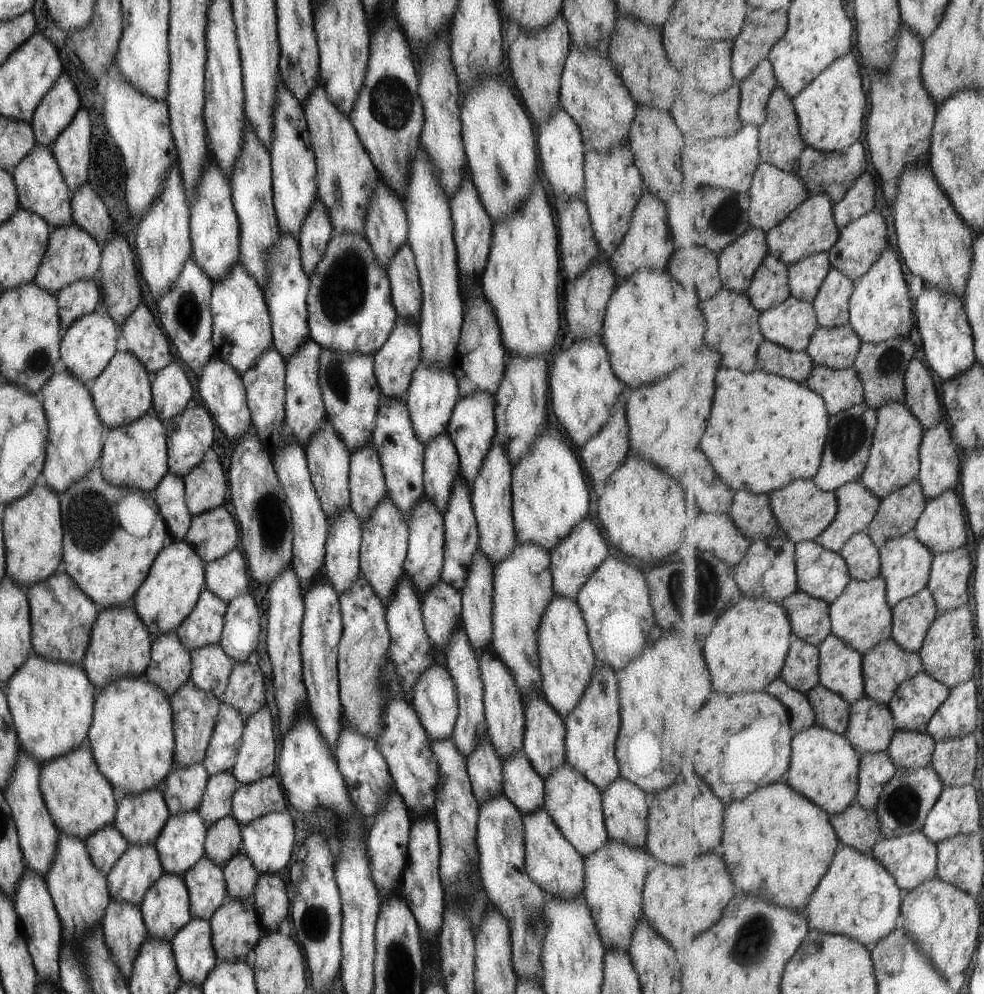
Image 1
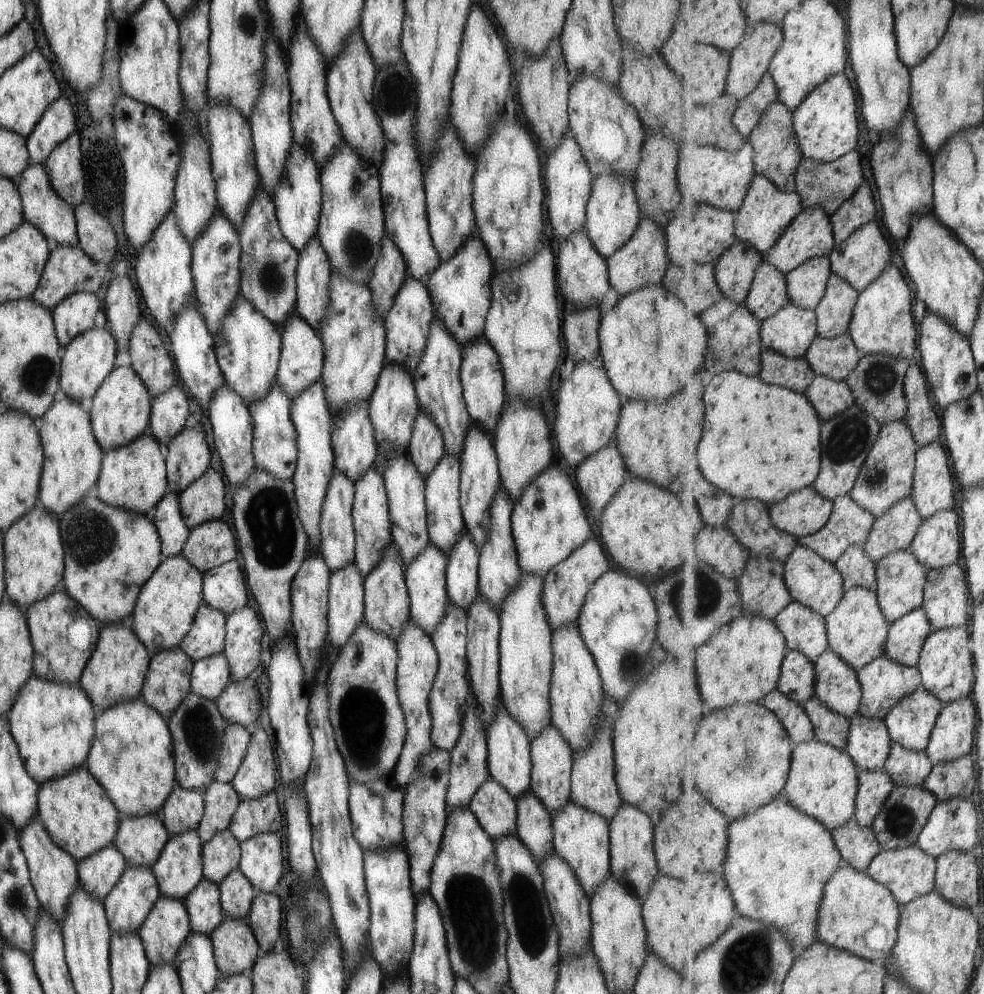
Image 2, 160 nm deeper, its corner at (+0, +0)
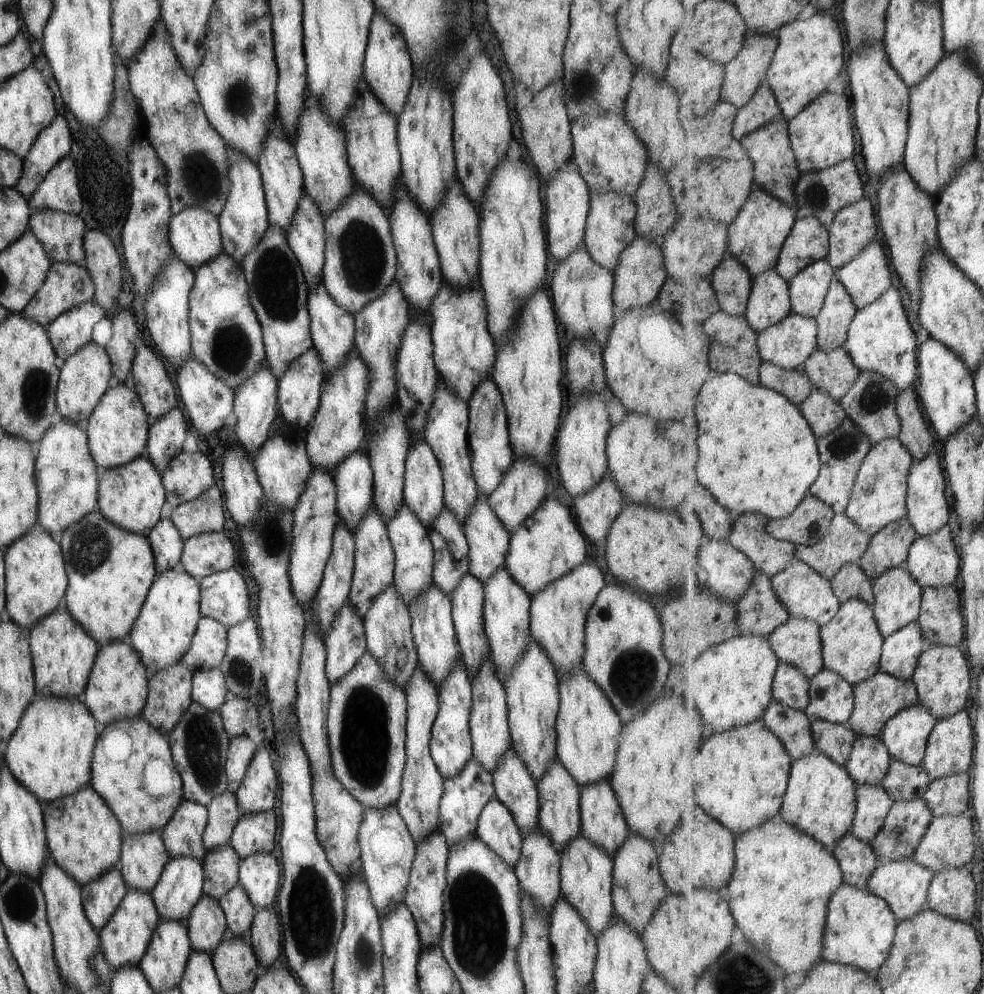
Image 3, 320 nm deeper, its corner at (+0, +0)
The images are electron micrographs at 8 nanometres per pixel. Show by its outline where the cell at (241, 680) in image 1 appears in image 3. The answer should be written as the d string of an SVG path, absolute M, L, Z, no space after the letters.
M227 695L218 711L222 718L222 727L230 740L247 734L249 727L257 722L256 704L239 697Z

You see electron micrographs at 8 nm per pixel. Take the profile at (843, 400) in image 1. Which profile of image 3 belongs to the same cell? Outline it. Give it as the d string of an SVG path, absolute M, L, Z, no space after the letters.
M815 389L800 406L818 438L826 437L841 427L848 414L839 401Z

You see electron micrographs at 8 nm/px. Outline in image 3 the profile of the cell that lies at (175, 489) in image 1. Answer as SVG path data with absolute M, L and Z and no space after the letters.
M159 519L146 537L152 550L156 574L179 566L183 540L169 519Z

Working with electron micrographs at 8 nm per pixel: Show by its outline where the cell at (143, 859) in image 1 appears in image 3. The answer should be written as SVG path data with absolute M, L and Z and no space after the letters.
M135 889L126 890L116 911L109 917L105 926L97 932L100 951L111 972L123 967L138 966L159 920L159 915L149 893Z

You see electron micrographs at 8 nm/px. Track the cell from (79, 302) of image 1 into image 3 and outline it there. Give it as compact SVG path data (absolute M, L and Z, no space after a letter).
M89 300L56 316L45 332L57 358L65 360L91 341L93 327L103 315L108 312Z

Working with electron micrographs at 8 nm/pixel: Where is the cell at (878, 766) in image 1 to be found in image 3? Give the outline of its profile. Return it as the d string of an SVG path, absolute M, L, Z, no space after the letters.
M882 785L857 786L857 811L851 832L871 844L883 828L895 801Z

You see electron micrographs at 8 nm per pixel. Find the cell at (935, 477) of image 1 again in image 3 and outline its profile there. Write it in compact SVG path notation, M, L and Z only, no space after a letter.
M932 452L925 460L915 461L911 467L908 479L908 517L915 527L919 537L933 536L945 528L951 520L951 508L947 502L948 484L945 484L945 474L941 468L941 458L937 452Z

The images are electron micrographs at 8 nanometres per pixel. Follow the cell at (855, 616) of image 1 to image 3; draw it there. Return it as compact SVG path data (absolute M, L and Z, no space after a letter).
M849 599L842 604L838 615L822 628L821 633L826 668L839 673L854 688L881 672L886 639L879 630L874 608L870 604L861 599Z

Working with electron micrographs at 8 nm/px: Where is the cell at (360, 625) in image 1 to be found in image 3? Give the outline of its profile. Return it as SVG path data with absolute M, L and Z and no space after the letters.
M365 651L345 676L330 684L326 733L332 771L362 805L384 809L398 799L406 759L405 727L404 690L385 678L369 652Z

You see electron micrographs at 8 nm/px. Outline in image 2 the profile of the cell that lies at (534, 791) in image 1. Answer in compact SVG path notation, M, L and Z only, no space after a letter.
M531 790L514 799L516 836L529 850L536 864L551 852L551 814Z

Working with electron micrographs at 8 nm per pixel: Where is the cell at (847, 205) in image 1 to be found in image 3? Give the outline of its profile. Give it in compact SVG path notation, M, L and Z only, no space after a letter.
M863 199L845 207L826 229L830 232L830 251L826 260L834 269L843 268L877 238L873 204Z

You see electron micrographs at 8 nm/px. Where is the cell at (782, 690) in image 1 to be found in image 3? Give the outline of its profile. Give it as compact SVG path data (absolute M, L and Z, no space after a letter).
M773 700L761 721L783 741L793 761L814 752L816 746L812 720L804 710L794 709Z

